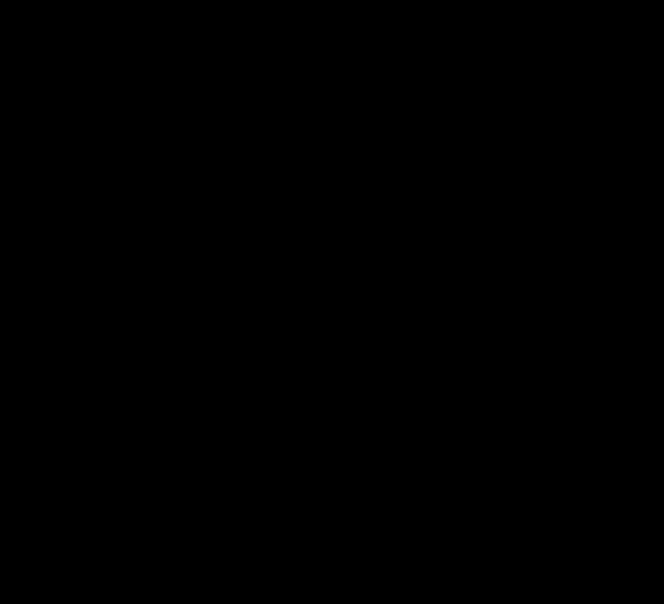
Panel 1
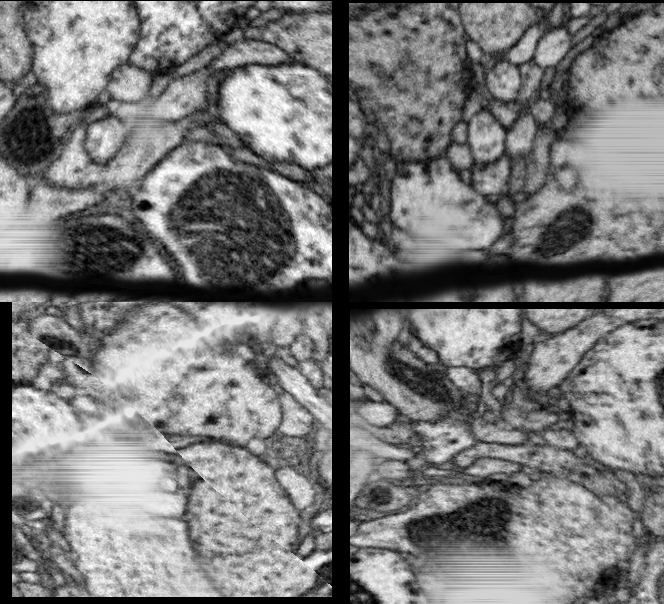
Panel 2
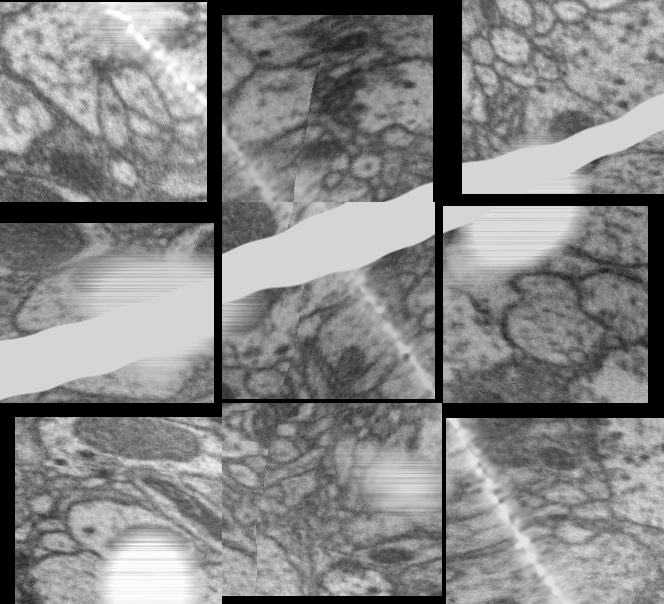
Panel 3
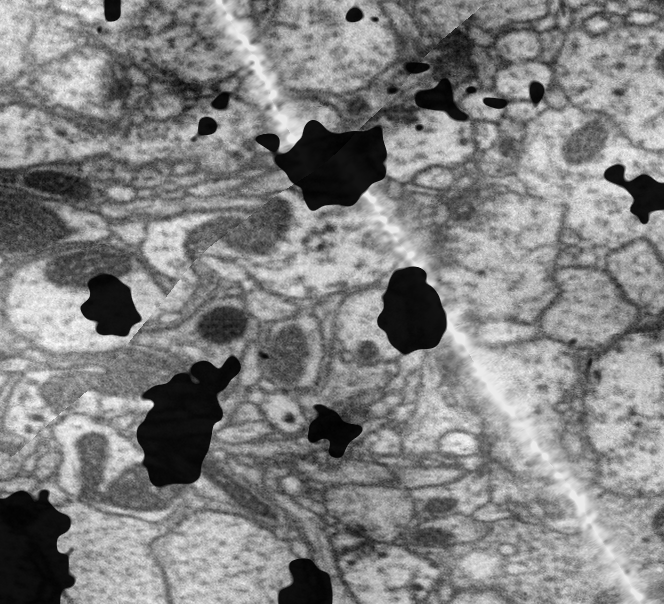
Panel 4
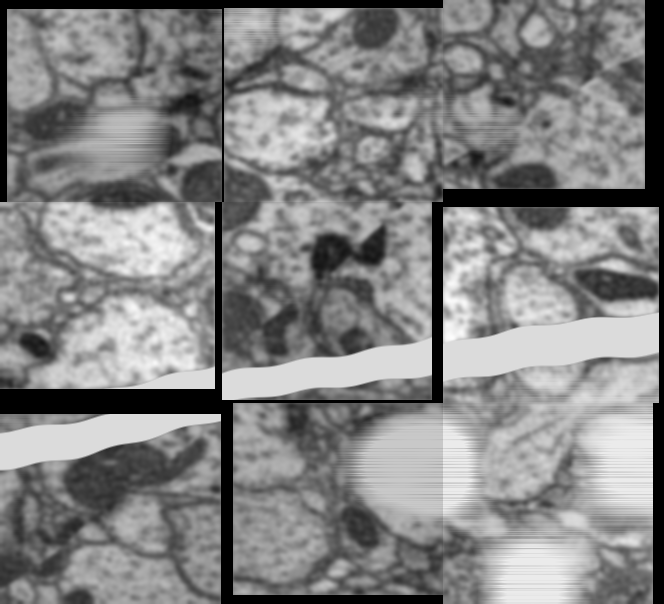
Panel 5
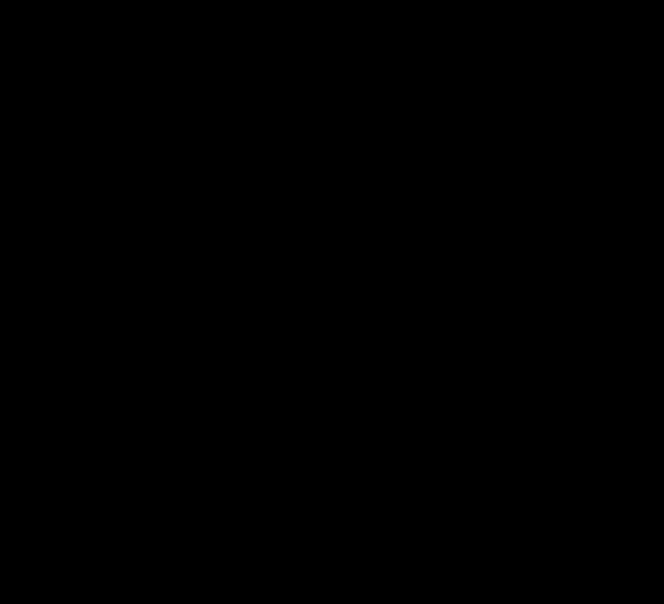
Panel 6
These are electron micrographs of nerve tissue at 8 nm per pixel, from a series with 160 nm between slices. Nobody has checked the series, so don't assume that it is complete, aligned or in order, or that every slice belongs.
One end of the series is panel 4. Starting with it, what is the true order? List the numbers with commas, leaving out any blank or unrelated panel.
4, 3, 2, 5

